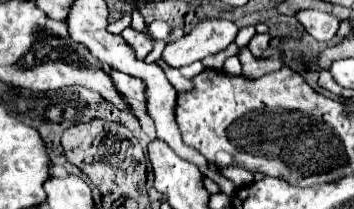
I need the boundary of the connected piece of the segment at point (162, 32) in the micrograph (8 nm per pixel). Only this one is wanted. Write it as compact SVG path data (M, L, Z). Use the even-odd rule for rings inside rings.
M152 22L148 28L156 40L164 40L164 42L170 38L170 32L172 32L172 28L166 22Z

